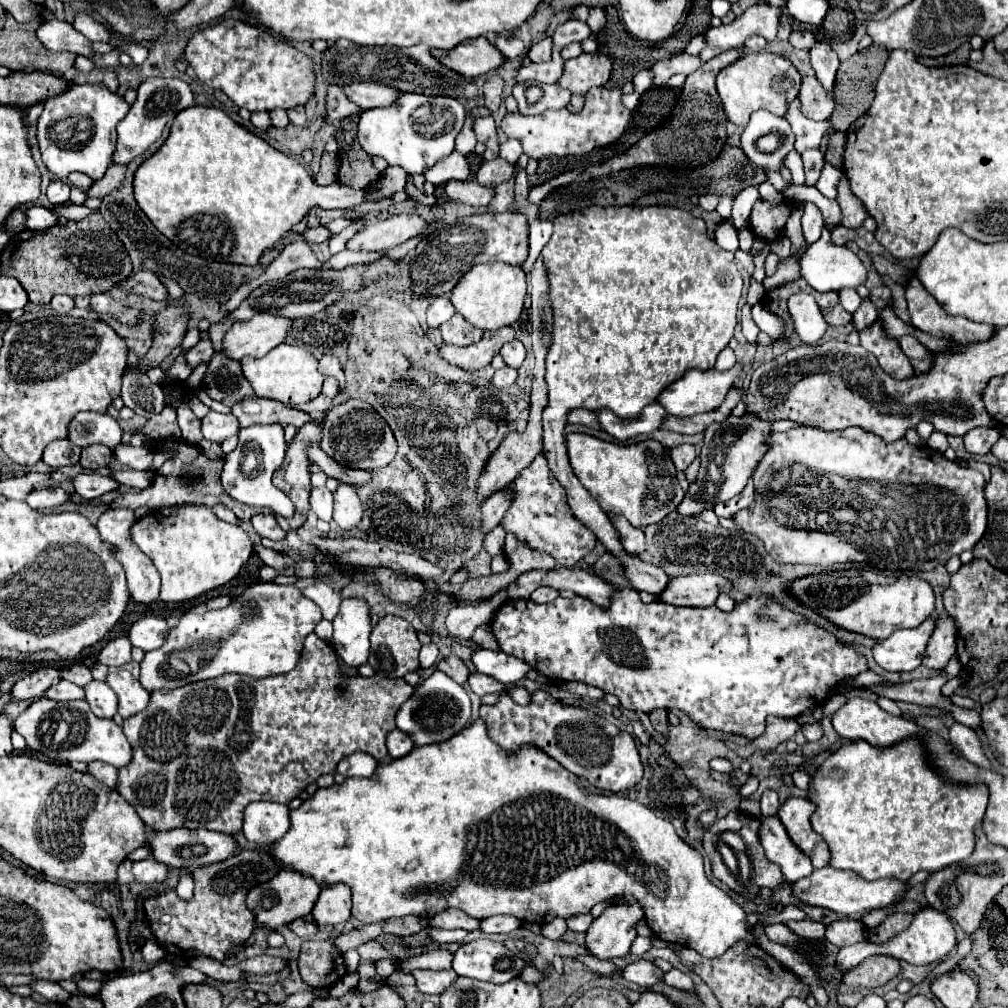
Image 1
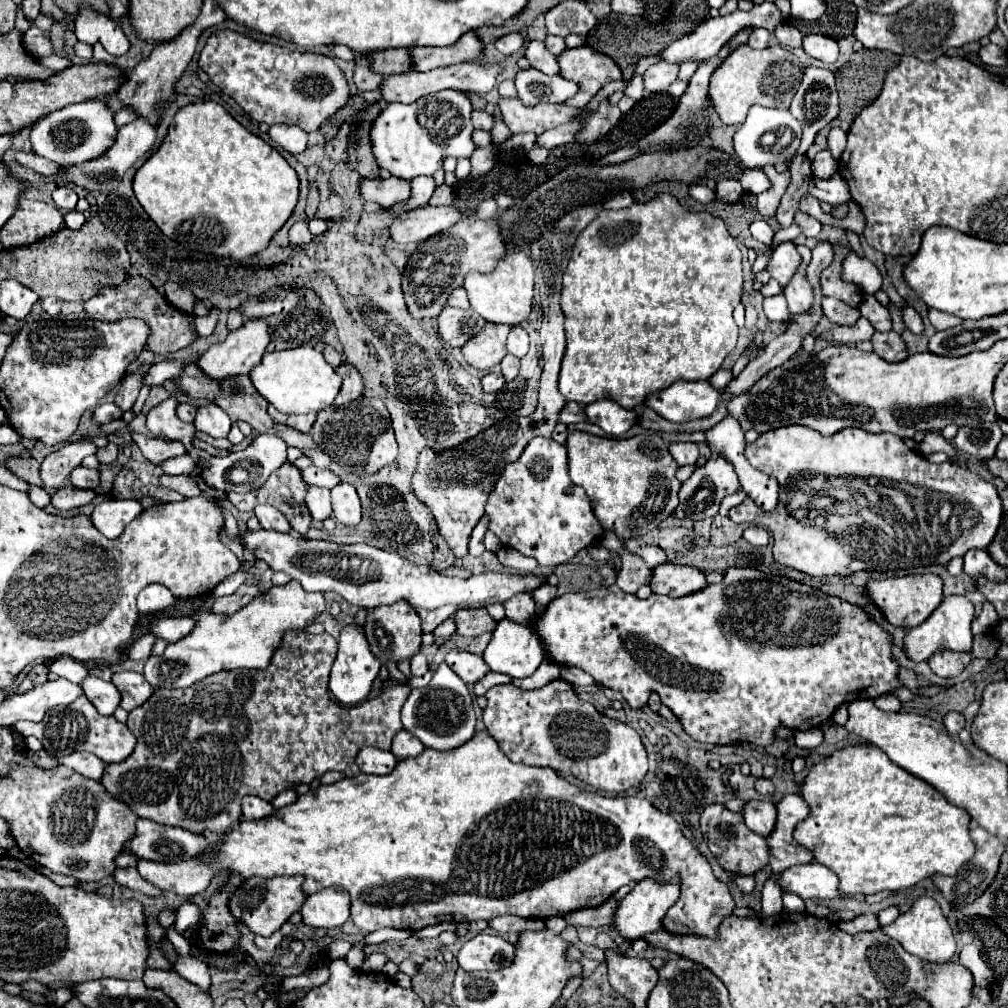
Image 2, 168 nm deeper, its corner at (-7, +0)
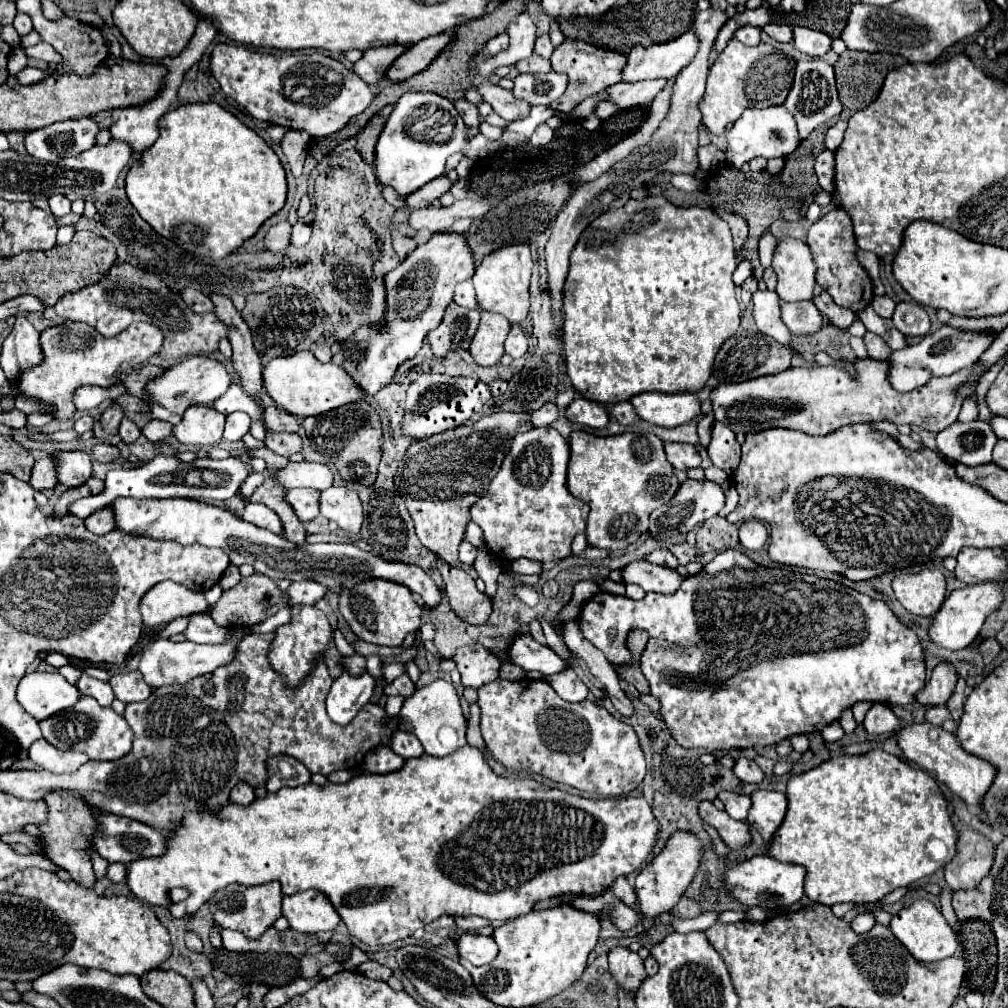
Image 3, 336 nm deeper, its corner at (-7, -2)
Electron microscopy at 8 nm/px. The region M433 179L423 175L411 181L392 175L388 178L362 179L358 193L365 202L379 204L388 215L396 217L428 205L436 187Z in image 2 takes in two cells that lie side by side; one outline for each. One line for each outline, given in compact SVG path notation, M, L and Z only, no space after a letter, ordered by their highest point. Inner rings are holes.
M392 175L388 178L362 179L358 193L365 202L373 202L379 204L381 209L389 209L396 202L410 199L410 181Z
M417 176L410 181L410 199L408 201L396 202L396 205L386 209L386 213L392 217L400 216L415 208L427 206L429 198L433 194L436 182L433 177Z

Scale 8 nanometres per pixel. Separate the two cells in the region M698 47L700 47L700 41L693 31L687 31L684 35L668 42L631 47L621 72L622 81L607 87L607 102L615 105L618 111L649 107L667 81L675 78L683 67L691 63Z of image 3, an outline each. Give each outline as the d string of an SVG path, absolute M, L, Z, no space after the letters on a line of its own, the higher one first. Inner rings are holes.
M687 31L677 39L649 46L636 45L626 55L621 72L622 82L641 82L675 78L683 67L691 63L700 47L696 33Z
M667 79L644 80L641 82L617 82L607 87L607 102L616 106L618 111L628 111L636 108L647 108L665 87Z

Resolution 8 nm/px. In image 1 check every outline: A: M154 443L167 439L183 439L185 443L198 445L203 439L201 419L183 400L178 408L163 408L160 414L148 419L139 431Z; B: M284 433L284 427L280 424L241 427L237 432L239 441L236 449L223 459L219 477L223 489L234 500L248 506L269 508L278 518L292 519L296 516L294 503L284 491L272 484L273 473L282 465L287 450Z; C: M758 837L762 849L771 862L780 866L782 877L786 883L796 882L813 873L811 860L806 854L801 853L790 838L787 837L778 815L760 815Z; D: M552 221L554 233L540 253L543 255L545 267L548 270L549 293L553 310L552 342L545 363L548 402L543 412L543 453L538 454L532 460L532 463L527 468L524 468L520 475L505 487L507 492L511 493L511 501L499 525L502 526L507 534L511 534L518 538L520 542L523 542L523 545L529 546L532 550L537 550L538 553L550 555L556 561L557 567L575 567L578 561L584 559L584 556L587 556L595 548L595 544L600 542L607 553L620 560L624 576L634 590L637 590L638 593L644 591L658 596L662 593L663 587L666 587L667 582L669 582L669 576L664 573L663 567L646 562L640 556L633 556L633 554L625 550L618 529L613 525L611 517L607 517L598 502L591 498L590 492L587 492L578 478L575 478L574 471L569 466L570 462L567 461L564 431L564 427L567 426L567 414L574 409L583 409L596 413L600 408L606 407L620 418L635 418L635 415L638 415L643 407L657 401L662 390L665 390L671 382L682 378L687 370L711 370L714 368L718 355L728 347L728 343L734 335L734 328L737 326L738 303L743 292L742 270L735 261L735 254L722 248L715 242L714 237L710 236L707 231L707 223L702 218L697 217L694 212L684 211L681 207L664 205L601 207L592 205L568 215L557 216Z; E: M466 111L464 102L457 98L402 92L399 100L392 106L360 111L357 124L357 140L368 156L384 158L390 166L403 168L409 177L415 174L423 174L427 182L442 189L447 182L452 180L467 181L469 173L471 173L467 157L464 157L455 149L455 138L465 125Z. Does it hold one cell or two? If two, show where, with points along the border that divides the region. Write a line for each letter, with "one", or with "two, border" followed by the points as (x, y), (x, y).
A: two, border (175, 409), (177, 424), (181, 438)
B: one
C: one
D: two, border (544, 452), (554, 477), (565, 490), (569, 509), (587, 527), (597, 541)
E: two, border (455, 149), (438, 161), (422, 173)

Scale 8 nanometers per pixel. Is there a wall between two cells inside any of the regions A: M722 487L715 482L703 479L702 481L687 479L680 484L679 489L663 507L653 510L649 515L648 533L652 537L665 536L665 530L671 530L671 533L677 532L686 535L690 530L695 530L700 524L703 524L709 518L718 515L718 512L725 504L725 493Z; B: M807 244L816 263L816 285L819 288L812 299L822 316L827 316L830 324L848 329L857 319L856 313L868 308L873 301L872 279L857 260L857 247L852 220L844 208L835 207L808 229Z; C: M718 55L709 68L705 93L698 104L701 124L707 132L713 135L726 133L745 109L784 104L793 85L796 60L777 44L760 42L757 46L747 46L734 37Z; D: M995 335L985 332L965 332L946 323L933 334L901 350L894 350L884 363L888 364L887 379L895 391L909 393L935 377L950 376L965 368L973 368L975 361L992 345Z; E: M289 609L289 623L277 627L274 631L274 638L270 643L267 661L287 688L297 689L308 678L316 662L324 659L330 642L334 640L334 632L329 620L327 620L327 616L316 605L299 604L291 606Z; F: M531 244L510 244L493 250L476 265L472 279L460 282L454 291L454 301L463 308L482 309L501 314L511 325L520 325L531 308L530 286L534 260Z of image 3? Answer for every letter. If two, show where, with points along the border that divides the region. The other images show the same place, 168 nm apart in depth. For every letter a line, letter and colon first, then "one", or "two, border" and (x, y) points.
A: one
B: two, border (819, 290), (824, 290), (837, 304), (848, 307), (855, 313)
C: one
D: one
E: one
F: two, border (472, 279), (472, 286), (479, 308)

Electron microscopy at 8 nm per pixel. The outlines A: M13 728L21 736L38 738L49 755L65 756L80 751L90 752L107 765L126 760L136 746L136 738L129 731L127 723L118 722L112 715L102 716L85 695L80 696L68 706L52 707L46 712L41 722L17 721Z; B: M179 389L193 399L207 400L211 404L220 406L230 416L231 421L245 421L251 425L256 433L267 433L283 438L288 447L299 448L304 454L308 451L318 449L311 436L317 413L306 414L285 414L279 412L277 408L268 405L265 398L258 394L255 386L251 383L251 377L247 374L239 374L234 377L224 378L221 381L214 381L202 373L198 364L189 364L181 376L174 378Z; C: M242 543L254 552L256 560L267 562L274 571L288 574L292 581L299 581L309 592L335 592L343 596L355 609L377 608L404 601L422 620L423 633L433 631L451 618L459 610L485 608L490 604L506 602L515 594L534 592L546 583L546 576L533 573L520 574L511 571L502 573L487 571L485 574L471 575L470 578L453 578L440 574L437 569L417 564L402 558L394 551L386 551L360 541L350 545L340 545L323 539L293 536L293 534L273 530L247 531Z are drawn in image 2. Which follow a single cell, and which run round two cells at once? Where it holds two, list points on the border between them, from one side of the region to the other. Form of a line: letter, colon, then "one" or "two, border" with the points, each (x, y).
A: one
B: two, border (268, 405), (266, 411), (276, 423), (289, 425), (301, 432), (309, 433)
C: one

